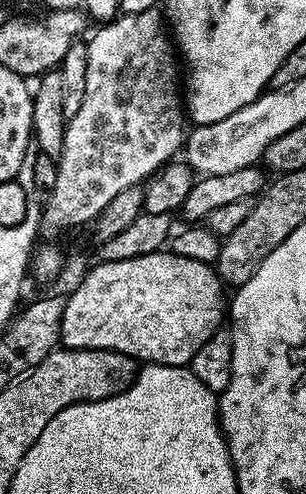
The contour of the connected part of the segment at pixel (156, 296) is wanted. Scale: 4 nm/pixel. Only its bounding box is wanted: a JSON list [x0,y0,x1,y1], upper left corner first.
[61,250,225,367]

